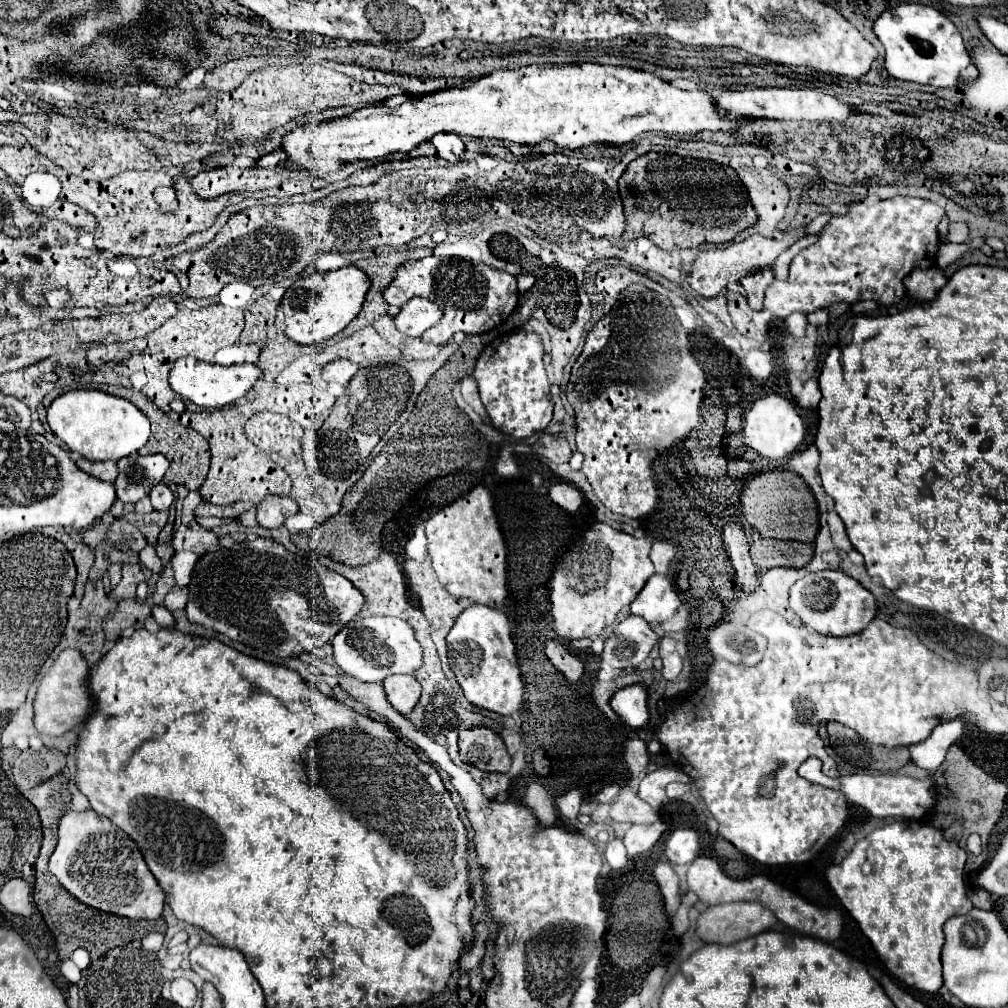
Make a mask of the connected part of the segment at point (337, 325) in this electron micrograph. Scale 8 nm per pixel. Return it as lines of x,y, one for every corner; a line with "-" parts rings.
346,266
324,274
314,272
308,278
296,280
282,298
286,336
296,344
306,344
306,346
332,338
356,318
368,288
370,288
370,278
356,266

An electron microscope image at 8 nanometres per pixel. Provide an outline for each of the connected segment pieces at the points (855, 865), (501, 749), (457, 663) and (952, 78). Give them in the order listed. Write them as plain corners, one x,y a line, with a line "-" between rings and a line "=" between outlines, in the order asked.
894,822
874,830
864,840
860,840
838,866
830,866
826,870
826,880
838,896
840,904
848,910
848,914
858,922
864,936
872,942
886,968
908,986
936,994
942,988
942,926
948,918
972,910
972,902
966,896
964,862
966,852
956,842
944,840
938,828
=
484,726
468,728
458,738
460,760
484,772
508,772
510,754
498,734
=
483,604
466,608
456,618
446,640
450,668
470,704
502,716
512,716
522,708
524,682
518,670
516,648
510,638
510,622
501,608
486,608
=
900,4
898,8
882,12
874,22
874,34
886,48
884,68
888,76
896,80
930,84
934,88
976,80
978,70
964,48
958,28
932,6

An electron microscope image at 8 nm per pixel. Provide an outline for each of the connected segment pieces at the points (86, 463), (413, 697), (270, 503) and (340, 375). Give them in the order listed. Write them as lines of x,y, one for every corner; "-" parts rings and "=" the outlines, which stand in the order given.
78,458
76,460
76,466
100,480
106,480
106,482
114,482
116,476
118,476
118,466
116,462
112,460
106,460
106,462
92,462
92,460
86,460
86,458
=
388,676
384,680
384,690
390,700
390,704
400,712
400,714
410,714
414,706
420,700
420,684
414,676
=
268,498
258,506
258,524
262,528
280,528
284,526
286,518
294,516
298,506
290,498
=
336,360
336,362
330,362
326,368
324,368
324,378
328,382
338,382
342,386
346,386
350,382
350,378
360,370
358,364
352,364
350,360

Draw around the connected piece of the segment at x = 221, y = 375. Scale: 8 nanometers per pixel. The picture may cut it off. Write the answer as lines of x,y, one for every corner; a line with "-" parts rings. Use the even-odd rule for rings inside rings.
180,358
172,364
172,370
168,374
170,388
184,400
194,402
200,408
222,408
226,404
236,402
242,398
262,376
262,370
256,364
234,364
234,366
220,366
220,364
208,364
194,358

